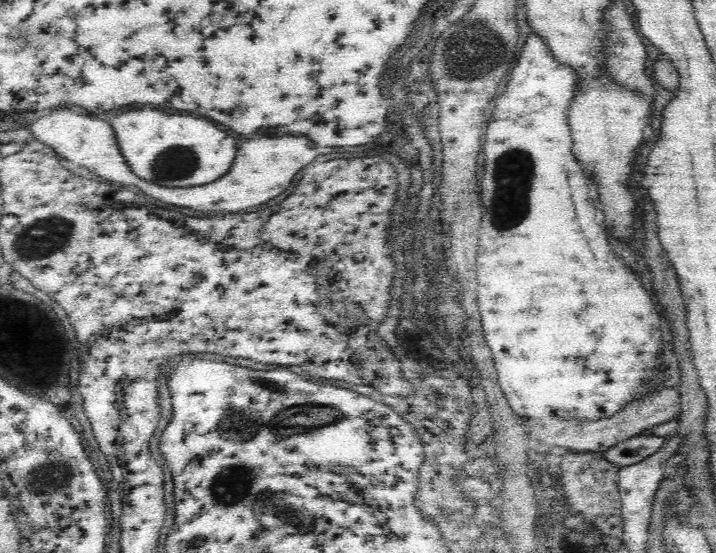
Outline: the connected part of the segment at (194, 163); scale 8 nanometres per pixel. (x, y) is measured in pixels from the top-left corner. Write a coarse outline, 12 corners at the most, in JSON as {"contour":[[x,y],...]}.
{"contour":[[152,108],[109,123],[130,170],[164,188],[218,180],[236,139]]}

